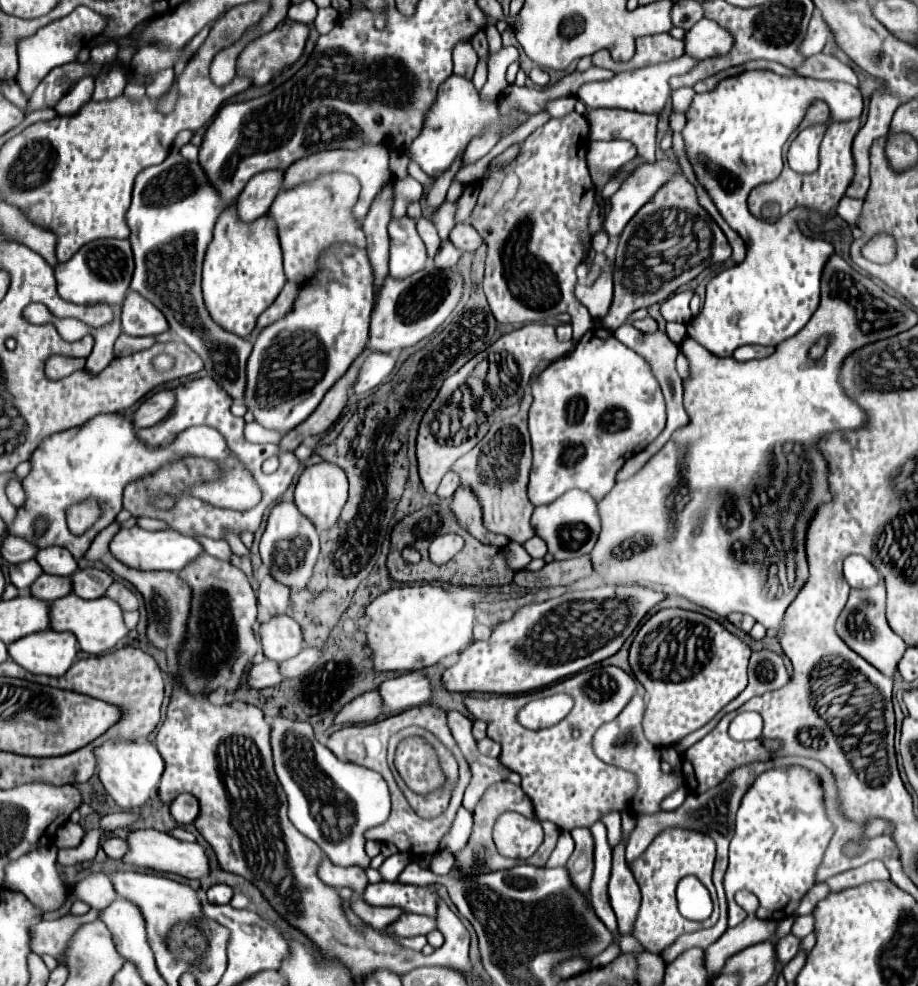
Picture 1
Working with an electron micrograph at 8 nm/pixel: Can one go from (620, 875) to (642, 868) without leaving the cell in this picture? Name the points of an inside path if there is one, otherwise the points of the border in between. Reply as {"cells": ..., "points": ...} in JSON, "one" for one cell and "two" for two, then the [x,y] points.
{"cells":"two","points":[[628,862],[629,869],[633,872],[642,895],[640,911],[637,913],[631,935]]}

